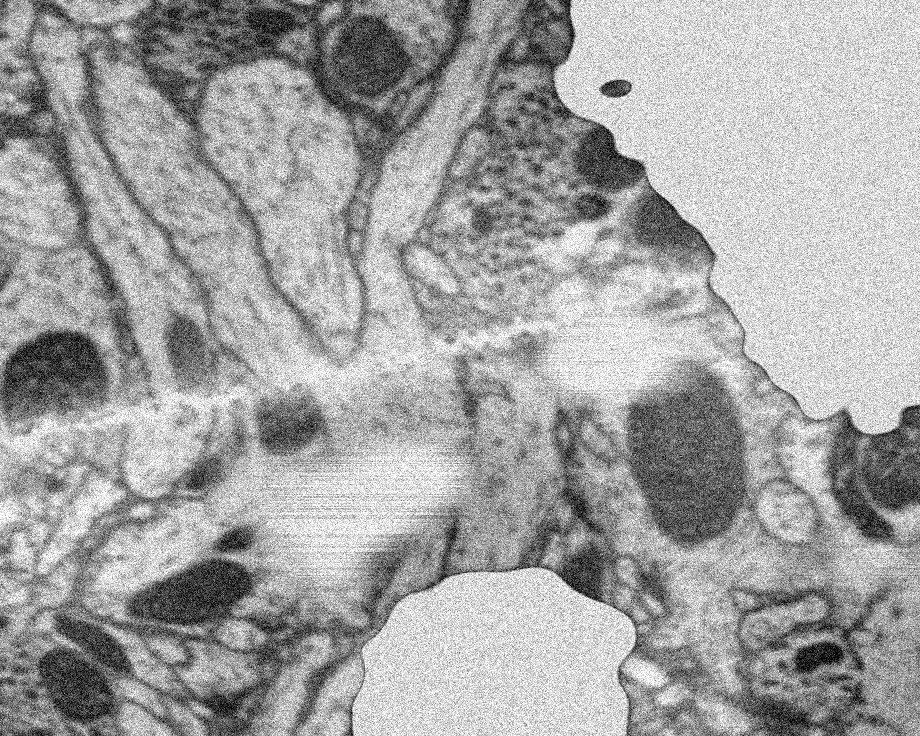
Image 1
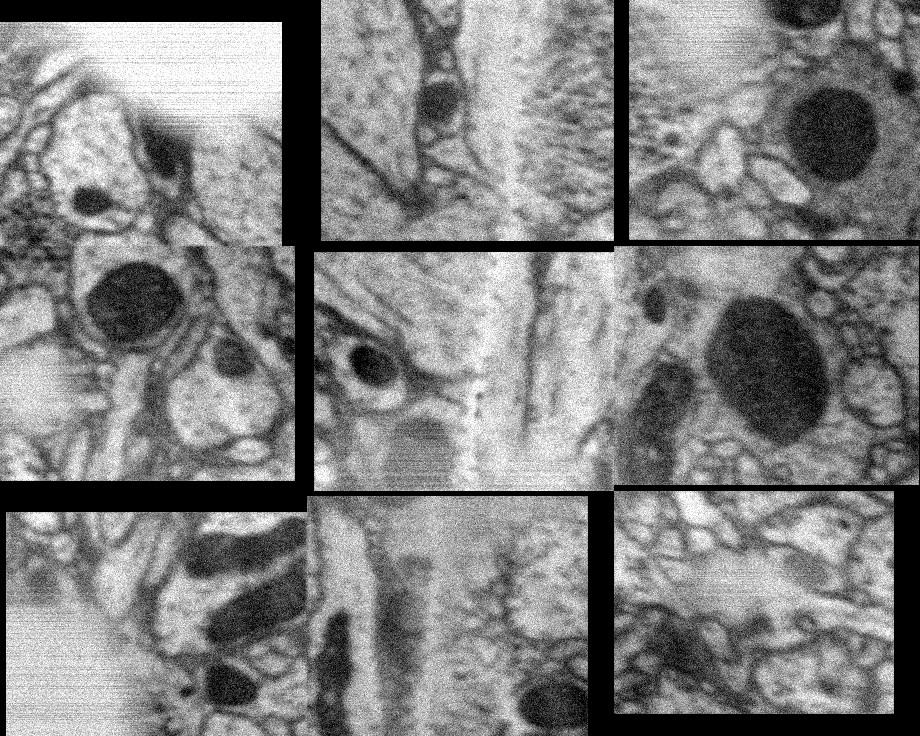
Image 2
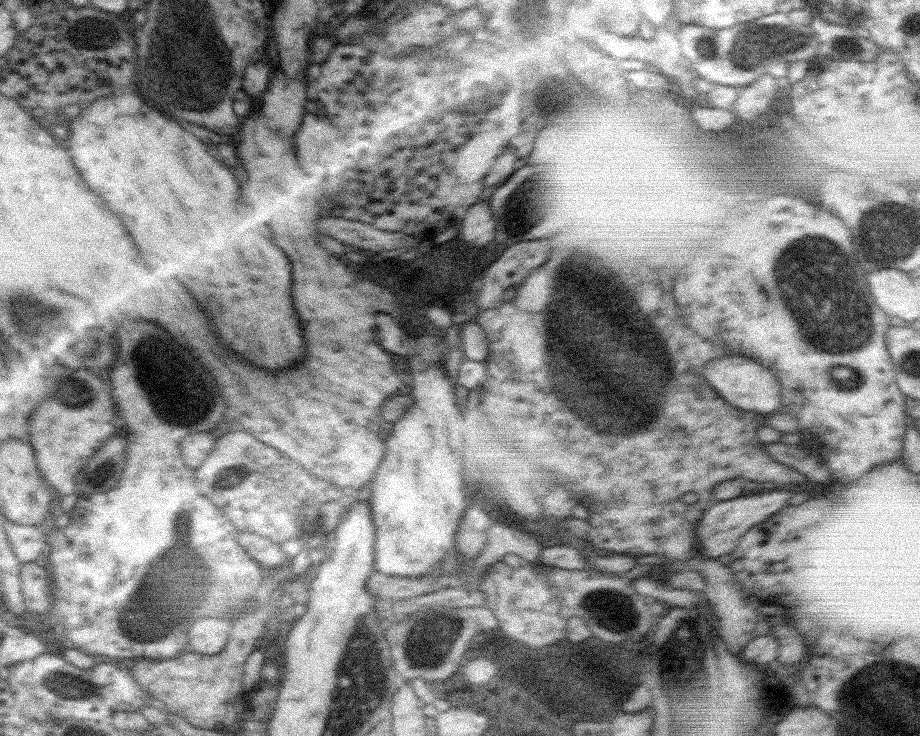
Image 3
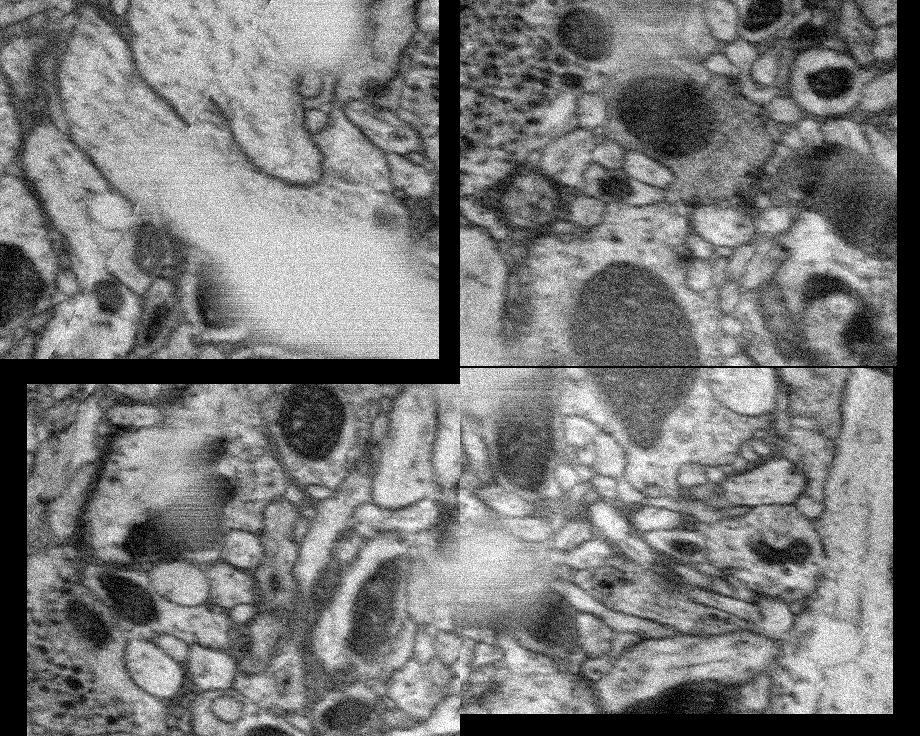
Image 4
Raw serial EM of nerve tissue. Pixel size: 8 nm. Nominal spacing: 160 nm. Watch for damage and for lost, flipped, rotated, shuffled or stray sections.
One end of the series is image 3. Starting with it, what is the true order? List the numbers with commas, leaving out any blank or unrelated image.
3, 1, 4, 2

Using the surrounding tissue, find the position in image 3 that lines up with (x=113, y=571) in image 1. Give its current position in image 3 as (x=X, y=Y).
(x=90, y=600)

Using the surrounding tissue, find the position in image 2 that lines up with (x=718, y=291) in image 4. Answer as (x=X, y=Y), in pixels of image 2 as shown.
(x=840, y=310)

